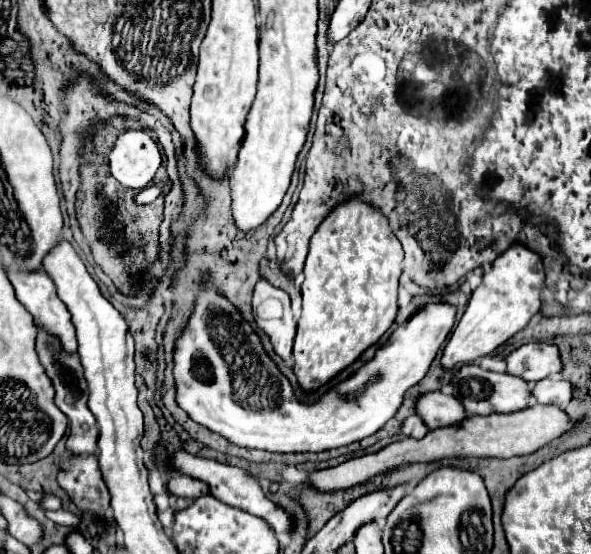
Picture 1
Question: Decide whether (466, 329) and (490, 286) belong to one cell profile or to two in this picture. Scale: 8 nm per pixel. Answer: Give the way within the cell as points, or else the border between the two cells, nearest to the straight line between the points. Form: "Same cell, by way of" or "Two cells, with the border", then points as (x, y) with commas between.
Same cell, by way of (485, 309)

